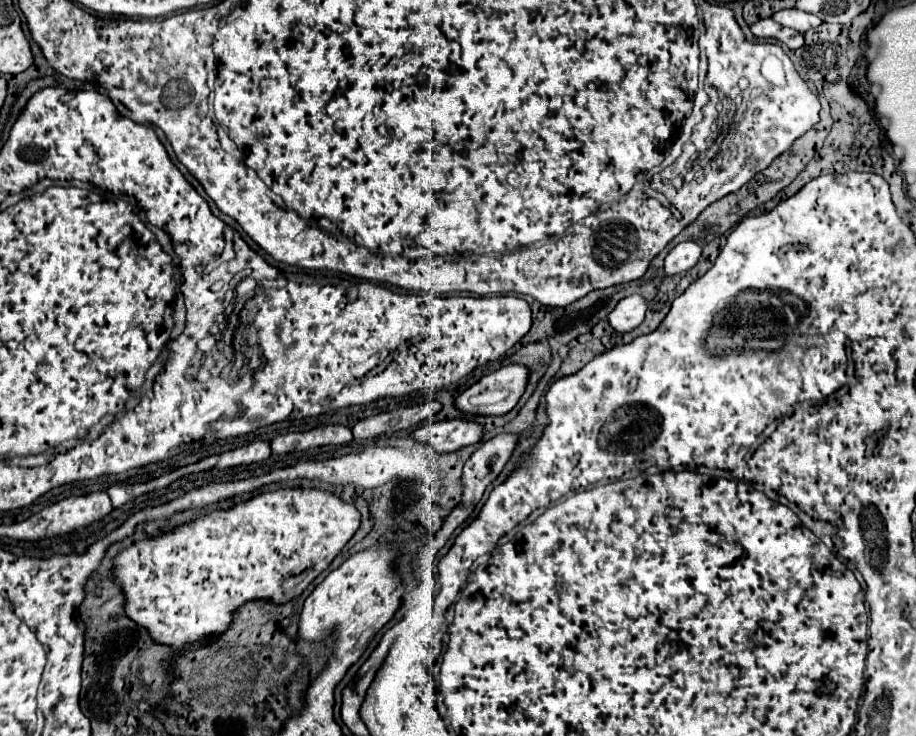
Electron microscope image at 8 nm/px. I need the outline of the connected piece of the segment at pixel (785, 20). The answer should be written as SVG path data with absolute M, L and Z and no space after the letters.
M797 8L779 10L777 14L773 14L773 18L775 18L775 22L789 26L789 28L795 28L799 32L807 32L809 28L815 28L821 24L821 20L815 14L807 14L807 12L801 12Z

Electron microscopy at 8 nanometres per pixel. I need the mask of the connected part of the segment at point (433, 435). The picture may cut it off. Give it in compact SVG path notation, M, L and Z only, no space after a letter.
M441 420L429 422L415 430L413 438L419 442L429 442L437 452L455 452L463 446L479 444L483 428L471 420Z

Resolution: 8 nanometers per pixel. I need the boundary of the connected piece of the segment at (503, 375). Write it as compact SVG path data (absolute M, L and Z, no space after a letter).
M523 364L503 366L471 388L467 388L455 402L455 406L463 412L471 414L489 414L503 416L513 410L523 396L529 382L529 368Z

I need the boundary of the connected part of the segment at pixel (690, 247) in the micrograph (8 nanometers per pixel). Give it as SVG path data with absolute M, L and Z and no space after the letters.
M681 242L677 244L665 258L665 274L681 274L693 268L701 256L701 246L697 242Z

